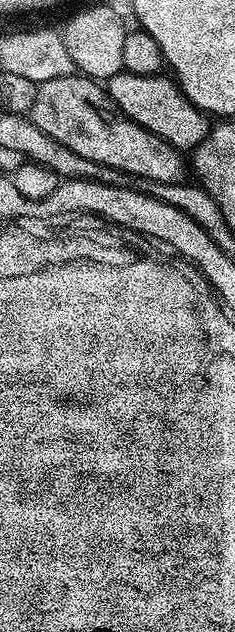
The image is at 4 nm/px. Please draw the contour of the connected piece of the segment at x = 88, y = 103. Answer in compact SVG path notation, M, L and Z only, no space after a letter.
M73 75L39 82L30 120L50 139L62 143L62 147L70 147L74 155L127 173L129 178L182 183L189 176L190 165L185 154L166 143L166 139L146 131L146 127L138 127L134 119L122 115L99 80Z

